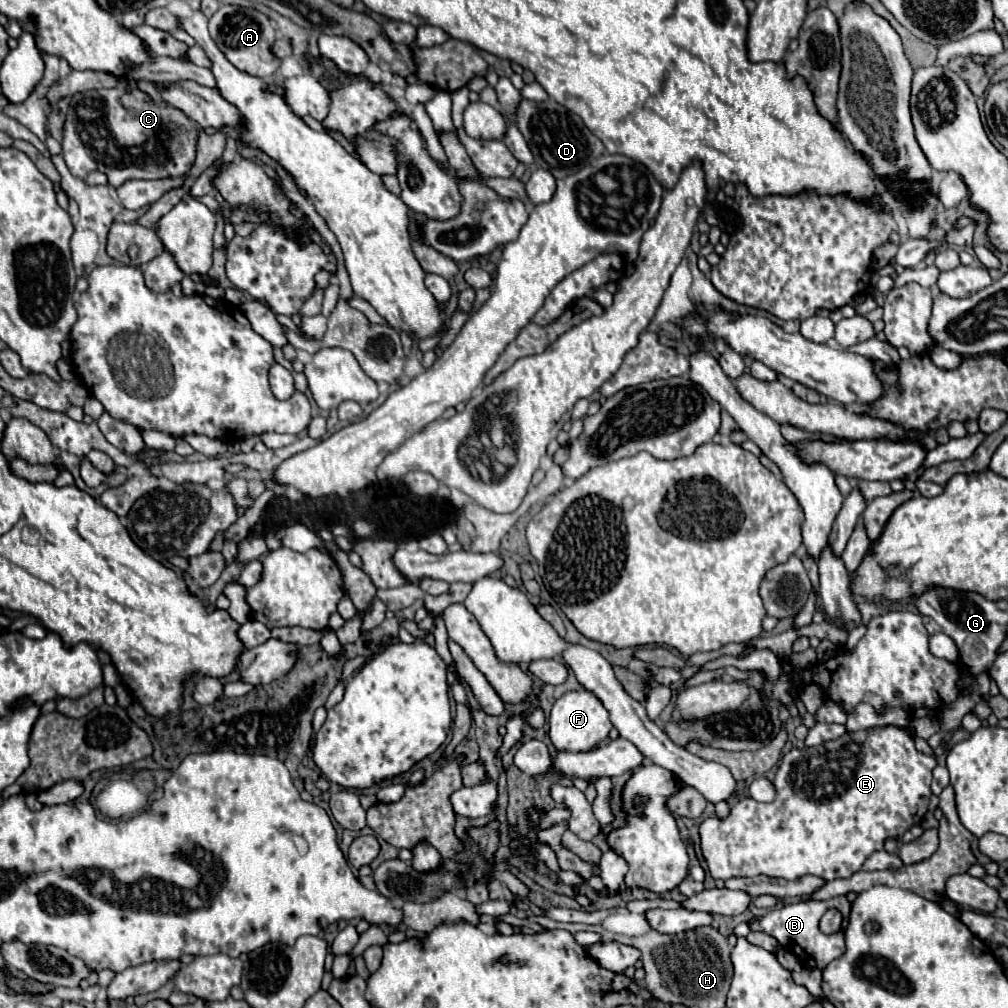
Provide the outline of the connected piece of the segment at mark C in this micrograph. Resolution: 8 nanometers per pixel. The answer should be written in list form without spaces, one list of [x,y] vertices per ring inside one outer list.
[[[135,87],[93,89],[73,95],[61,141],[65,163],[73,175],[85,179],[91,171],[101,171],[109,177],[109,185],[113,187],[129,179],[167,179],[185,175],[195,161],[195,145],[195,123],[189,123],[181,111],[167,105],[163,99],[153,99],[143,91],[135,91]]]

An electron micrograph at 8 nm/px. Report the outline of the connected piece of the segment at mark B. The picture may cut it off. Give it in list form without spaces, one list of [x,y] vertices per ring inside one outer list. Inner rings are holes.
[[[833,897],[833,899],[827,899],[827,901],[815,901],[815,899],[809,899],[809,901],[801,901],[801,903],[793,903],[793,905],[783,905],[781,909],[773,909],[769,911],[767,915],[763,917],[757,917],[753,921],[749,921],[751,929],[753,931],[763,931],[763,933],[769,933],[771,937],[775,937],[783,949],[789,949],[793,951],[795,955],[801,957],[801,961],[807,965],[807,967],[817,967],[817,969],[823,969],[827,963],[831,963],[833,959],[841,957],[845,953],[845,941],[843,941],[843,931],[839,933],[833,933],[833,935],[825,935],[821,933],[819,929],[819,919],[821,915],[831,909],[831,907],[839,907],[841,913],[849,913],[851,905],[845,897]]]

